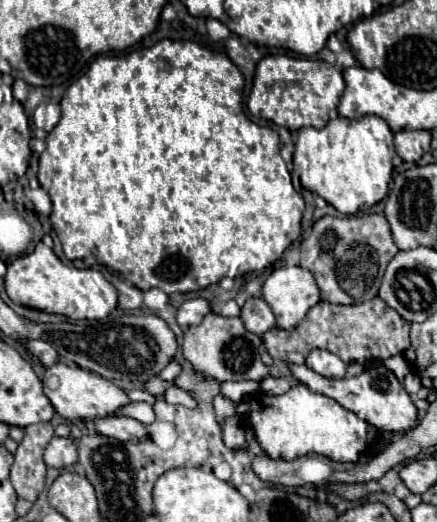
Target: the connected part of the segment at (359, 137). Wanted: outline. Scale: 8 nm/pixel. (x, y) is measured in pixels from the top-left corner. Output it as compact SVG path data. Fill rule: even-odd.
M365 115L359 121L337 117L323 129L305 127L297 135L293 167L301 185L323 197L343 215L369 211L387 197L393 173L393 131L377 115Z

